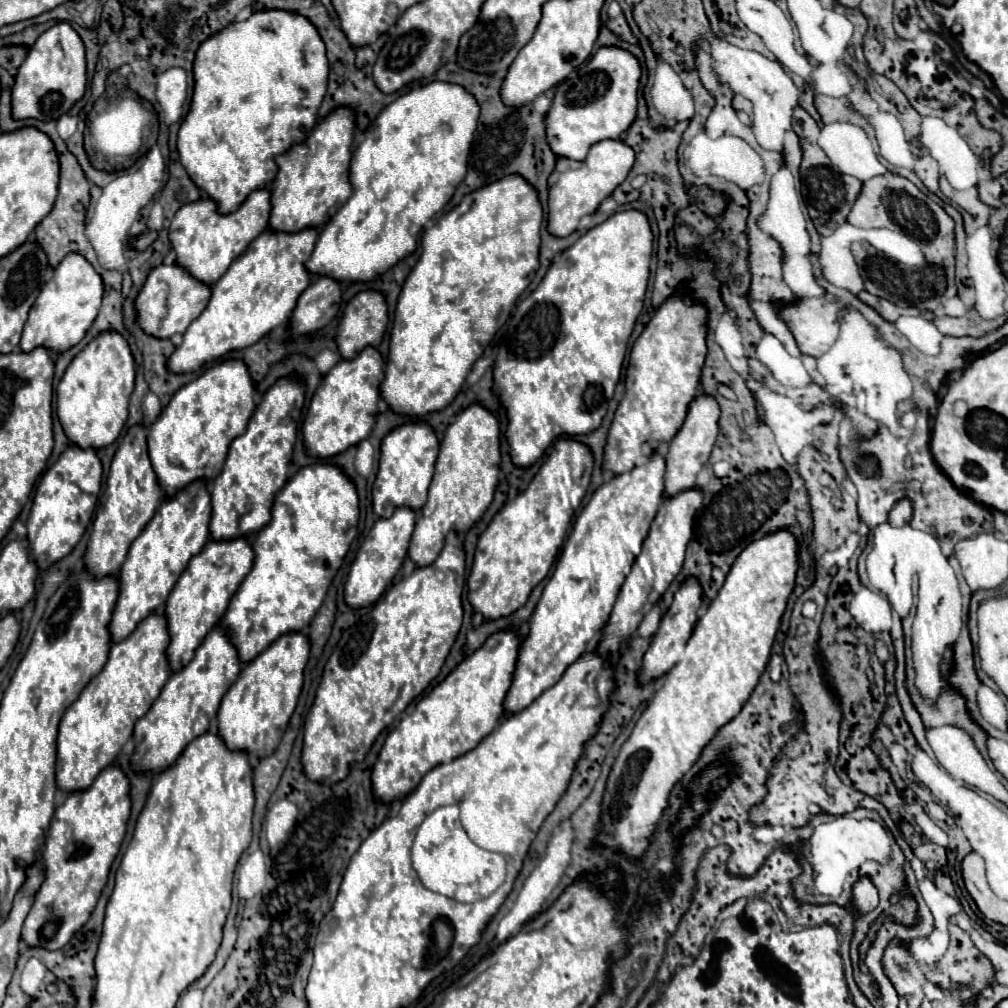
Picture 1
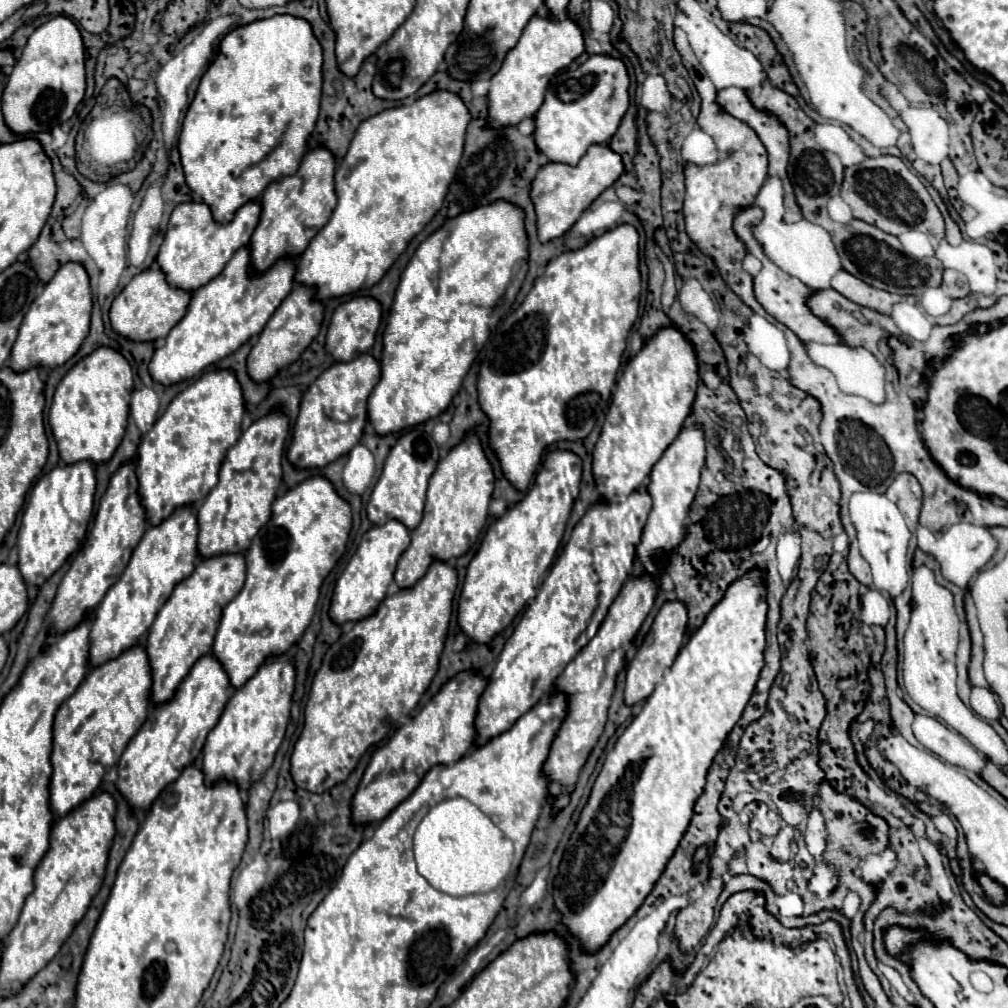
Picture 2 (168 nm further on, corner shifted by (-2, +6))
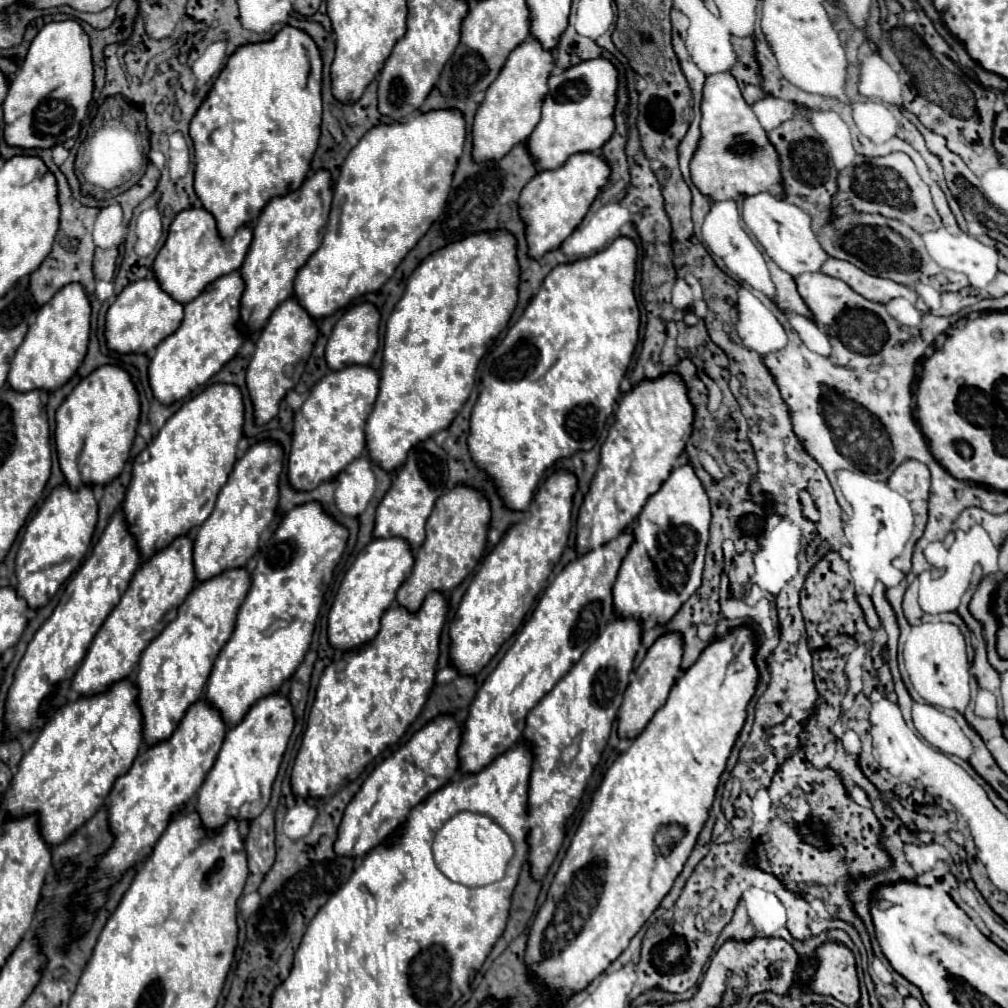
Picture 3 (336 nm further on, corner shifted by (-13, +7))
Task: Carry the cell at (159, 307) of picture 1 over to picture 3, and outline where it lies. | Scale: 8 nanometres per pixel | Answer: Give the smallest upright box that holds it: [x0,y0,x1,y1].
[107,278,183,354]

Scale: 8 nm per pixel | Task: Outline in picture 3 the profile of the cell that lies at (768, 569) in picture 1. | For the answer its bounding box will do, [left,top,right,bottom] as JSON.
[527,624,759,1002]

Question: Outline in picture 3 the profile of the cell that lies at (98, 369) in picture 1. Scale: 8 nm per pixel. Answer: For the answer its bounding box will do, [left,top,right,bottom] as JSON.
[55,364,139,486]

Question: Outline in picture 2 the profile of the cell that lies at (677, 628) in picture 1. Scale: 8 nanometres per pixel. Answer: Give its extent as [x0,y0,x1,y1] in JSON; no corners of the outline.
[624,601,688,707]

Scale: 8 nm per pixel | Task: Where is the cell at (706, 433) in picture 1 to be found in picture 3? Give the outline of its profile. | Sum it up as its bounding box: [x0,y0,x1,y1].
[613,462,711,622]

